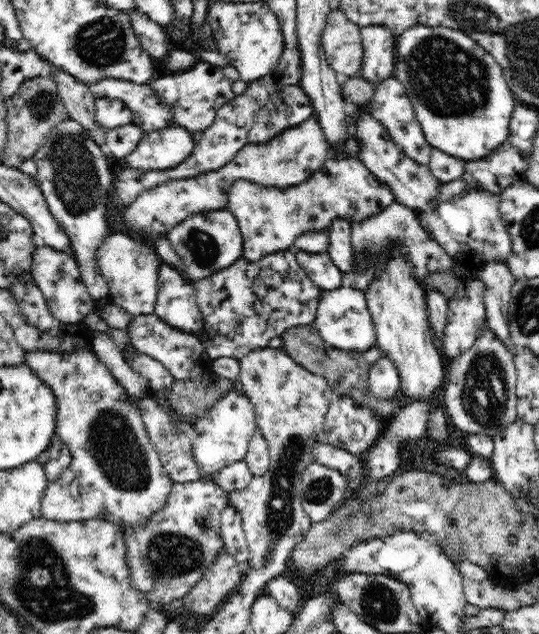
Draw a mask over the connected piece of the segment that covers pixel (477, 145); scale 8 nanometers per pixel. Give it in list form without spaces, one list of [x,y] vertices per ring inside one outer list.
[[[413,25],[395,36],[395,58],[393,77],[403,83],[426,142],[432,148],[465,162],[484,161],[484,157],[508,140],[509,124],[518,100],[504,81],[500,65],[470,36],[466,37],[466,33],[444,26]]]

